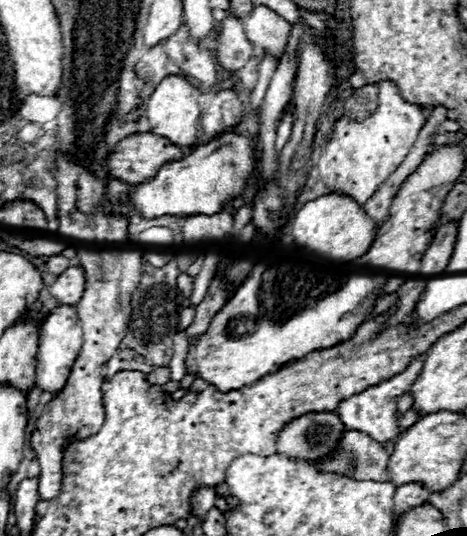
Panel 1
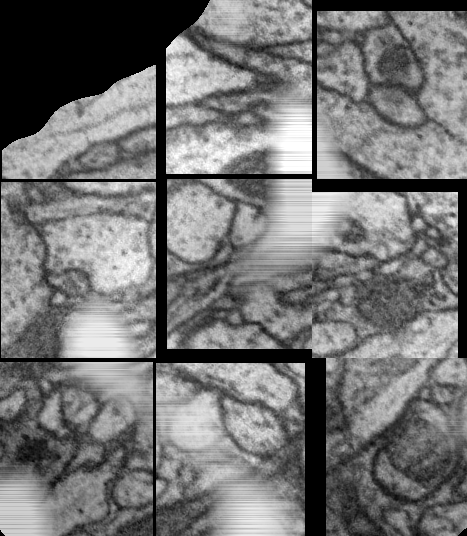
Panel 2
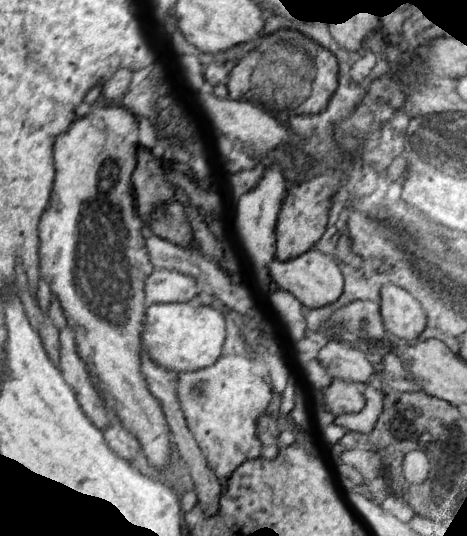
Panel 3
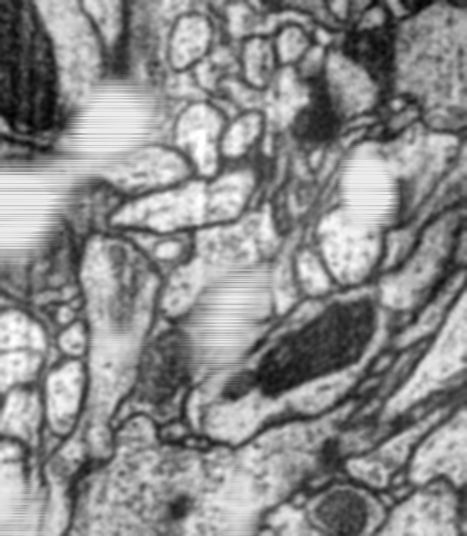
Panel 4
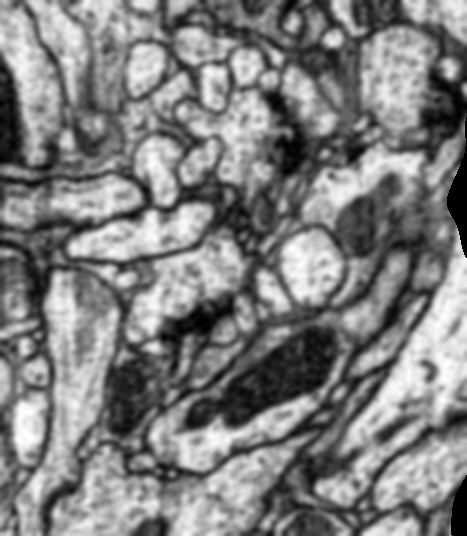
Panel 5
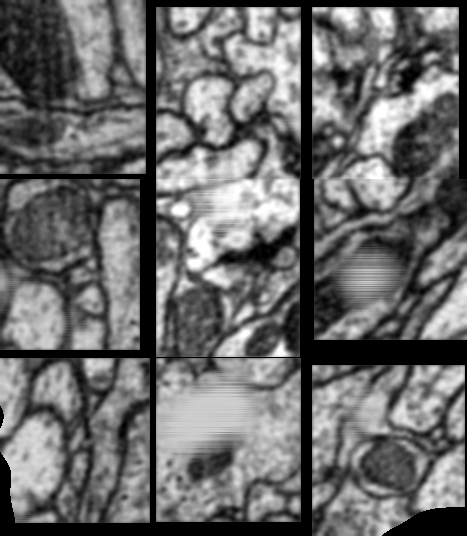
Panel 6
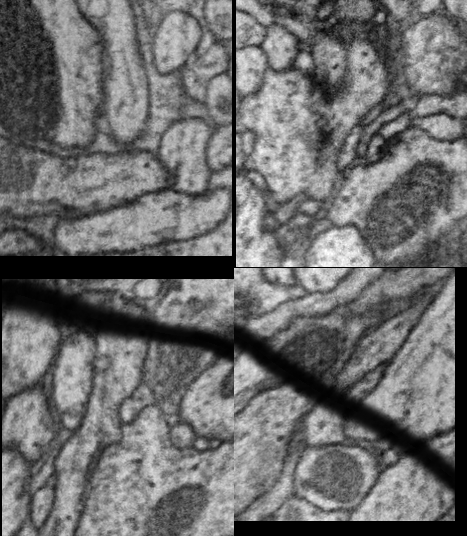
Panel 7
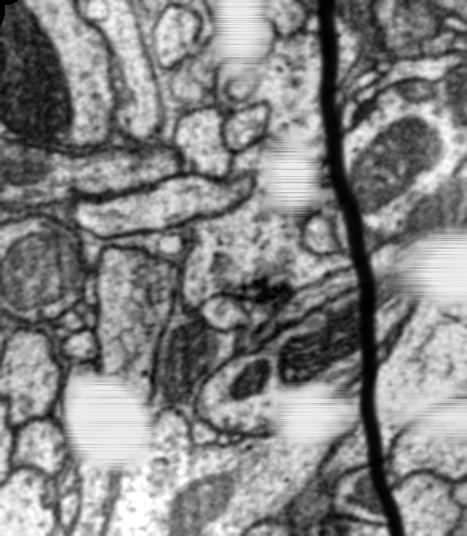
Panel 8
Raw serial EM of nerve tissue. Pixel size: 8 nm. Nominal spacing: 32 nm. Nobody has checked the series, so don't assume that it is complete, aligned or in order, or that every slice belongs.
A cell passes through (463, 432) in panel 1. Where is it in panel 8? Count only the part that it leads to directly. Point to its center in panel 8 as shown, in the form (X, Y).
(416, 515)

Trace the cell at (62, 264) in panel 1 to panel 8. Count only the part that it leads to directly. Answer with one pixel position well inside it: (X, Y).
(71, 320)

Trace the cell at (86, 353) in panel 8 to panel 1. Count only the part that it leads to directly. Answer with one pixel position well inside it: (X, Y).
(68, 290)

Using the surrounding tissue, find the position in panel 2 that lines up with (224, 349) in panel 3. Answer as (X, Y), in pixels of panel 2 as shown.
(171, 255)

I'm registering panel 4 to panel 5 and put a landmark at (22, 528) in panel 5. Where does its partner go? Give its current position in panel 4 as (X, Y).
(53, 497)

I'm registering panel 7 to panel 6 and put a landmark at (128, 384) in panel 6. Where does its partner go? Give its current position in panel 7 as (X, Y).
(98, 423)

